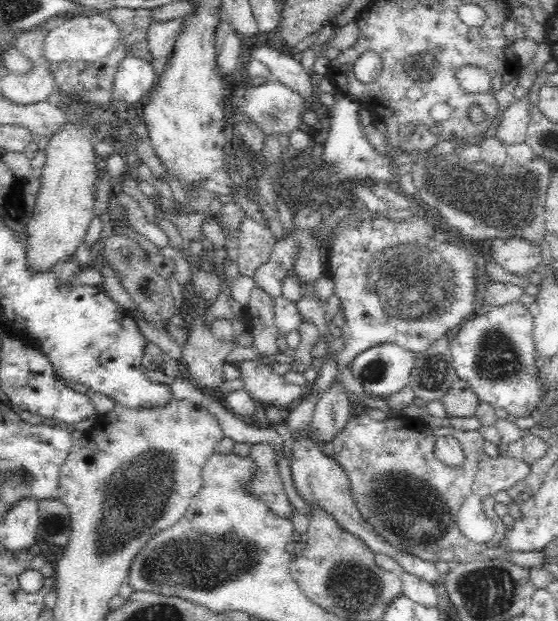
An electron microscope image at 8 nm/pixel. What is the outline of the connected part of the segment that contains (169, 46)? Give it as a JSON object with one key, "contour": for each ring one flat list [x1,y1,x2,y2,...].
{"contour":[[173,17,165,21,154,21,147,30,146,47,153,55,151,66,155,73,163,74,173,53,177,36,184,26,184,17]]}

